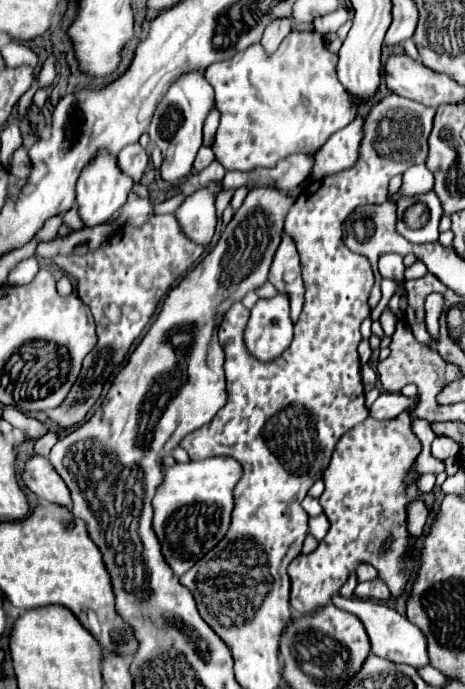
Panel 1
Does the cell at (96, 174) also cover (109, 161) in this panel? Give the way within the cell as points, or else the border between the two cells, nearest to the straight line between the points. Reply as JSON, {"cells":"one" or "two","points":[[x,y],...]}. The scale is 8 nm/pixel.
{"cells":"one","points":[[102,168]]}

